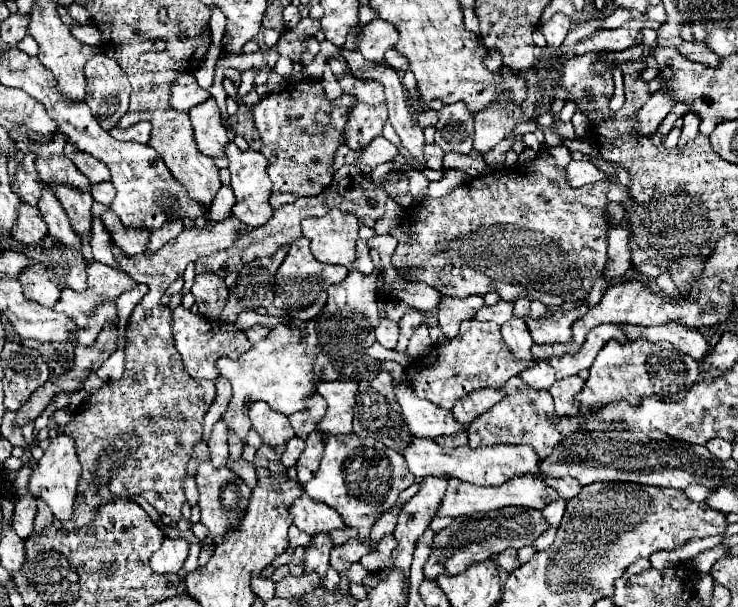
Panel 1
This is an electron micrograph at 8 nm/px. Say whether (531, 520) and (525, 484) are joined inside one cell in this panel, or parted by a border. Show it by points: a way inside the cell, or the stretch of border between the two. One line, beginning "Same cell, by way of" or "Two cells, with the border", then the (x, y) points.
Two cells, with the border (453, 518), (475, 512), (495, 511), (496, 509), (503, 509), (509, 506), (541, 510)

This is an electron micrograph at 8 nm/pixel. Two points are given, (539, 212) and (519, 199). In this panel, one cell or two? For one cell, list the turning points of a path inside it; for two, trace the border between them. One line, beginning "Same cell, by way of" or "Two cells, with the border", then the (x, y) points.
Same cell, by way of (530, 201)

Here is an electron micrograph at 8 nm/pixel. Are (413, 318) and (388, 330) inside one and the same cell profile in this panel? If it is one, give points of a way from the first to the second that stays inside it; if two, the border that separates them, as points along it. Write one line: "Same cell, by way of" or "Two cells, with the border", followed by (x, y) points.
Two cells, with the border (394, 350), (399, 339), (399, 323)

